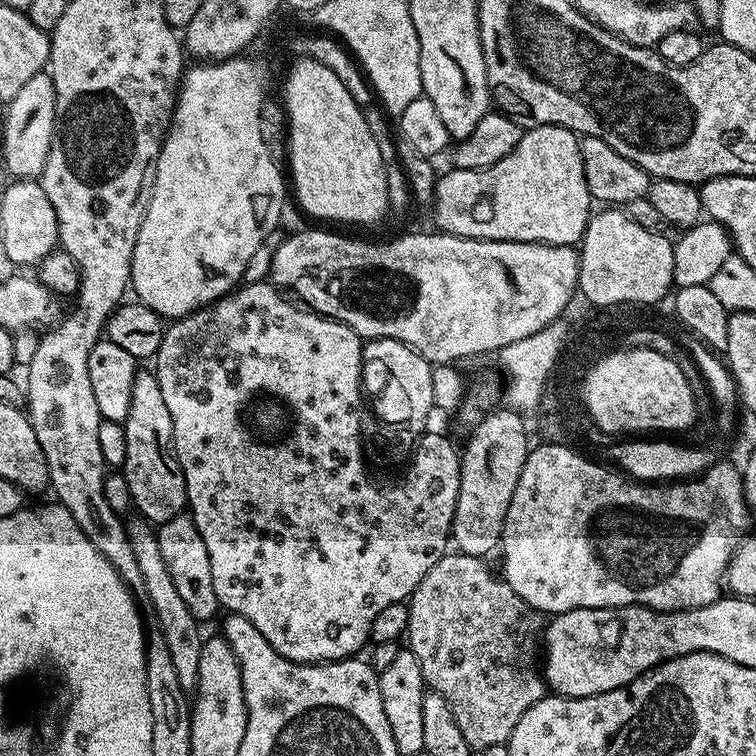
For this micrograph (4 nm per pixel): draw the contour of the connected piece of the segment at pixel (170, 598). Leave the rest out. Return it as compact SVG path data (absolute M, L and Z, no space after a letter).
M143 518L128 520L126 527L130 546L134 549L134 558L138 561L138 570L142 573L143 593L156 614L157 627L164 635L166 648L170 650L170 658L174 662L174 671L178 673L178 682L182 682L182 690L189 694L195 693L198 682L198 661L202 659L202 646L206 639L200 633L201 621L190 614L190 606L182 602L178 590L174 586L174 578L170 578L170 570L166 570L166 562L162 562L162 550L158 546L157 529Z

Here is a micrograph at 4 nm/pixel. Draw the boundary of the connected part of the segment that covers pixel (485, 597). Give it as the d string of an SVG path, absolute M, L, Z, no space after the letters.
M457 551L456 556L453 554L445 554L440 557L440 561L429 570L426 578L422 578L422 582L412 591L408 605L408 631L406 633L407 647L418 658L418 662L422 666L422 674L424 675L424 683L431 691L442 694L442 698L446 698L446 706L450 706L450 714L454 714L454 722L458 722L458 730L462 730L462 734L466 737L466 742L473 750L480 748L496 748L507 745L510 734L514 730L514 726L518 722L518 718L522 718L522 714L526 714L526 710L534 702L538 702L546 694L546 685L541 669L538 667L538 657L542 652L542 633L546 627L545 617L537 610L527 604L527 602L515 592L508 584L508 581L496 576L487 568L485 561L479 556L467 556L462 551Z

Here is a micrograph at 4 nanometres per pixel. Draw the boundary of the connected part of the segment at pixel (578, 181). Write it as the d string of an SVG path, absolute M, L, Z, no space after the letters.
M537 124L529 127L524 133L522 142L502 158L494 166L486 170L462 170L452 168L448 173L441 175L436 181L435 200L431 204L431 211L436 211L435 227L441 232L448 232L451 236L464 236L468 240L513 240L514 242L526 242L527 244L567 244L569 246L579 245L584 239L584 231L588 225L588 217L593 215L594 201L590 190L586 186L586 174L582 170L582 154L580 153L580 141L577 133L570 131L562 126L553 124Z

